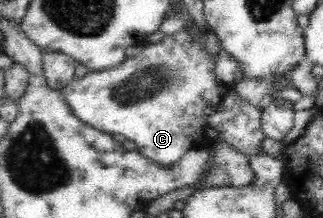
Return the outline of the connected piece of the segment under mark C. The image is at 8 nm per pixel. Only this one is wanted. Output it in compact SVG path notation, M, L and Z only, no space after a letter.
M185 28L177 34L167 35L162 41L142 46L139 54L126 57L125 60L113 68L105 71L87 71L83 77L76 75L61 86L61 96L83 123L98 131L116 135L123 135L126 140L134 140L137 150L158 165L174 165L191 146L199 144L213 144L225 142L241 151L246 158L255 155L257 144L263 140L260 118L262 111L251 106L249 102L235 96L233 86L227 88L219 84L213 74L214 63L205 48L192 40L185 32Z

